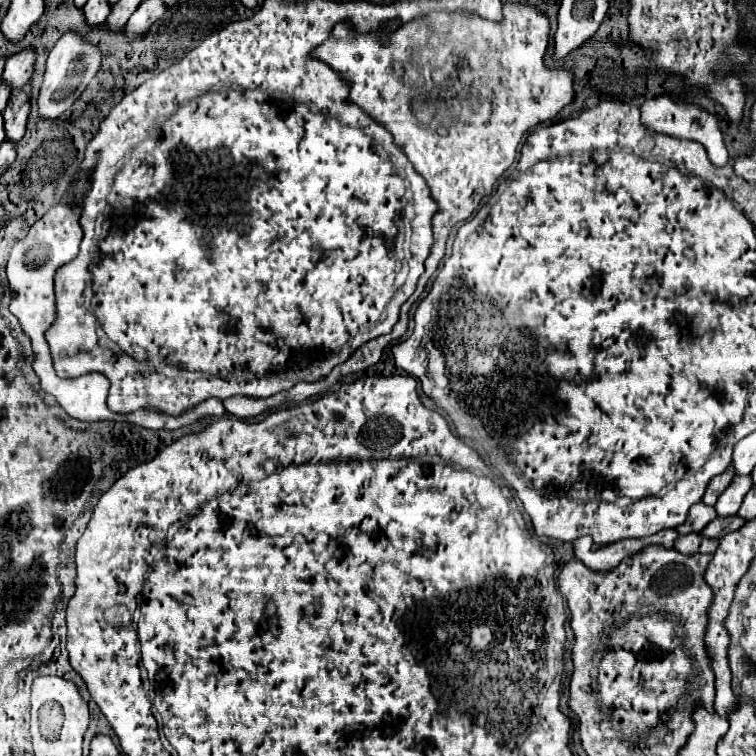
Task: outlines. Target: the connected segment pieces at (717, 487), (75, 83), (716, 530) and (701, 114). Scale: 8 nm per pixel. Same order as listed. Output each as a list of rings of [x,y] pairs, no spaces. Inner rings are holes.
[[[729,466],[729,470],[725,470],[725,474],[719,474],[719,476],[715,476],[711,482],[709,482],[709,486],[707,486],[707,490],[705,490],[705,496],[703,496],[703,504],[707,504],[707,506],[713,506],[715,502],[717,502],[717,498],[719,498],[719,494],[731,484],[731,480],[733,480],[733,476],[735,476],[735,468],[733,466]]]
[[[75,32],[63,34],[63,38],[55,44],[47,58],[47,70],[43,76],[43,84],[37,96],[37,112],[45,120],[57,120],[71,104],[81,96],[91,78],[97,74],[101,66],[101,54],[93,46],[83,46],[81,38]]]
[[[739,516],[715,518],[713,522],[709,522],[709,524],[701,530],[701,534],[703,534],[703,538],[715,538],[715,540],[719,540],[719,538],[723,538],[723,536],[729,534],[729,532],[739,530],[743,524],[745,524],[745,520],[739,518]]]
[[[667,96],[647,100],[641,106],[641,122],[643,122],[645,128],[649,128],[657,134],[695,140],[695,142],[703,144],[713,166],[725,166],[727,164],[729,156],[727,156],[727,148],[725,148],[723,134],[721,134],[721,128],[719,128],[719,120],[713,114],[709,114],[709,112],[705,112],[705,110],[693,106],[693,104],[683,104],[683,102],[667,98]]]

